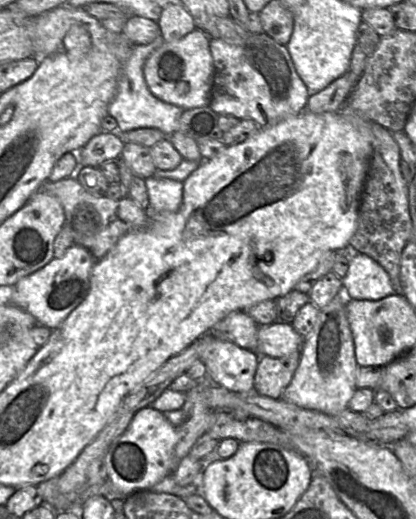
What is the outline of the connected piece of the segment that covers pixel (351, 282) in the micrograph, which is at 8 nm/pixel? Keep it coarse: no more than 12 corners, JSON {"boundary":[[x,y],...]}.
{"boundary":[[362,253],[342,284],[348,299],[396,294],[386,270]]}

